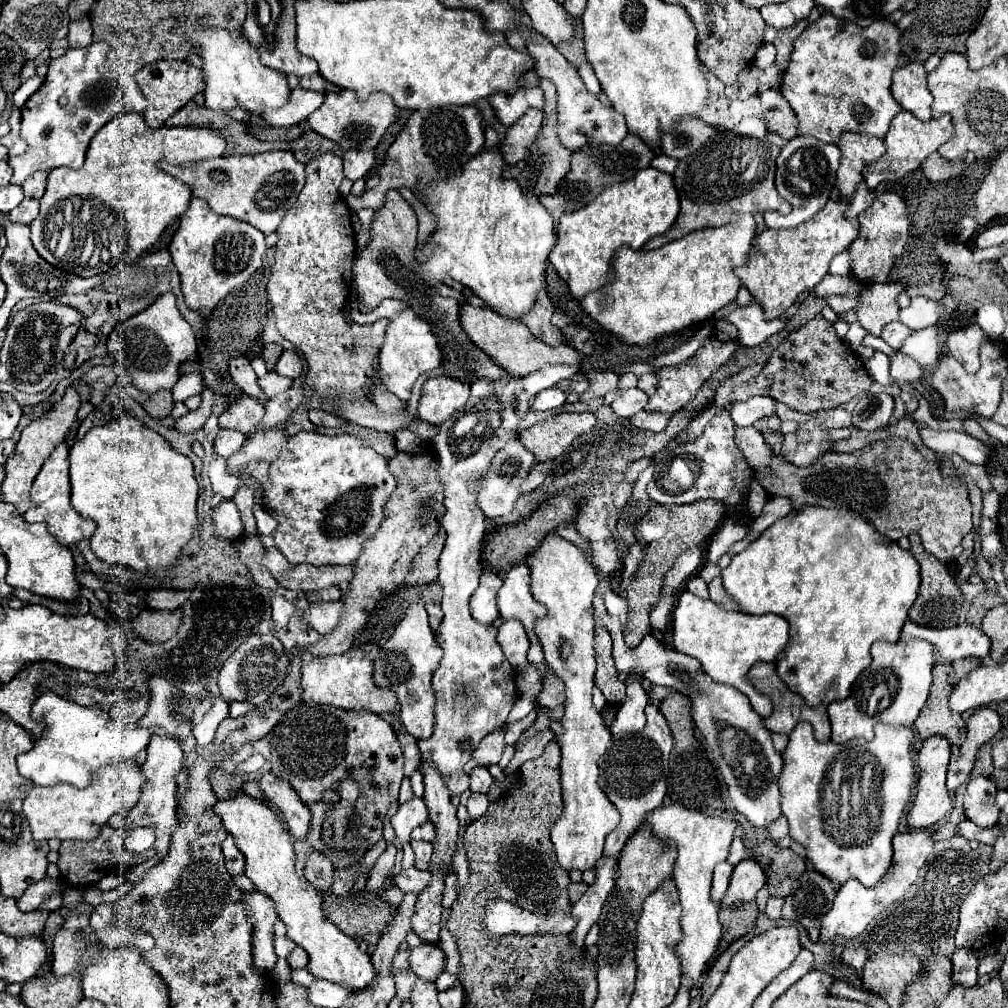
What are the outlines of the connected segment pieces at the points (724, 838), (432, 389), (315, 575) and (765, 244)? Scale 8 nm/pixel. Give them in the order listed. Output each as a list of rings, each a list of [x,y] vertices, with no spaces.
[[[671,803],[653,809],[647,815],[645,825],[653,827],[651,831],[655,831],[655,837],[659,837],[661,841],[673,841],[679,851],[673,869],[673,879],[679,889],[679,901],[683,905],[681,927],[685,935],[677,947],[677,953],[683,965],[683,975],[689,979],[689,983],[695,983],[703,975],[721,937],[721,923],[717,917],[719,907],[715,907],[715,903],[711,901],[709,891],[711,891],[713,867],[719,861],[725,861],[729,855],[729,845],[735,837],[735,821],[717,815],[705,815],[701,811],[691,811],[685,809],[683,805]]]
[[[445,375],[431,377],[423,383],[419,399],[419,419],[441,425],[447,421],[469,397],[469,385]]]
[[[267,549],[265,553],[265,565],[271,571],[271,575],[277,579],[277,583],[291,591],[319,591],[329,585],[339,585],[343,581],[353,579],[353,567],[355,565],[293,565],[287,561],[287,557],[279,549]]]
[[[829,199],[829,203],[801,227],[779,231],[765,229],[757,235],[757,239],[753,239],[749,259],[745,265],[735,269],[735,275],[751,291],[751,295],[759,299],[767,319],[777,319],[795,303],[797,295],[813,289],[827,275],[831,259],[845,251],[859,235],[853,221],[845,219],[845,209],[847,199]]]

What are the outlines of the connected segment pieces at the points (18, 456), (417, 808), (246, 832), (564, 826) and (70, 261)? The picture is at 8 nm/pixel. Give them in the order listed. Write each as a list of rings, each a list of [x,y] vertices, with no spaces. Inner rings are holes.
[[[69,387],[63,395],[63,399],[59,403],[55,403],[41,419],[37,421],[31,421],[23,431],[21,431],[21,439],[13,451],[13,455],[9,457],[9,461],[5,463],[5,471],[7,471],[7,477],[1,485],[1,493],[3,493],[3,499],[7,503],[13,503],[17,509],[17,513],[25,513],[29,507],[33,507],[31,503],[31,497],[29,497],[29,491],[31,491],[31,483],[35,481],[39,469],[43,467],[45,459],[51,455],[51,449],[61,443],[69,431],[69,427],[73,425],[73,421],[77,419],[77,409],[81,405],[81,397],[79,393]]]
[[[413,797],[411,801],[399,805],[397,813],[391,817],[391,825],[393,825],[393,829],[395,829],[397,839],[399,839],[401,843],[405,843],[405,841],[411,841],[411,831],[413,831],[417,825],[425,823],[427,819],[429,819],[429,811],[427,811],[423,799]]]
[[[237,793],[225,801],[217,801],[213,811],[223,819],[225,831],[235,837],[235,845],[245,855],[245,875],[259,891],[265,891],[275,905],[279,919],[287,925],[287,937],[309,953],[307,969],[317,979],[329,979],[345,983],[349,989],[365,989],[373,977],[375,967],[367,953],[361,953],[355,939],[339,931],[325,915],[321,907],[321,893],[317,893],[309,881],[297,877],[293,841],[281,819],[259,799]]]
[[[549,533],[539,541],[537,549],[527,555],[527,565],[531,569],[531,593],[539,603],[545,603],[545,607],[547,607],[547,617],[537,621],[535,633],[541,639],[541,647],[545,651],[545,659],[547,659],[549,667],[555,671],[557,677],[563,679],[565,695],[567,695],[565,715],[561,719],[563,735],[559,739],[559,747],[561,747],[561,789],[563,789],[565,807],[563,807],[563,813],[561,813],[559,821],[555,823],[555,827],[551,831],[551,841],[555,845],[555,853],[557,853],[557,859],[559,859],[561,867],[565,867],[567,871],[571,871],[571,869],[585,871],[585,869],[595,867],[595,861],[603,855],[603,843],[605,843],[607,833],[613,831],[619,823],[617,807],[605,797],[603,789],[597,783],[597,775],[599,775],[597,761],[605,755],[605,751],[609,749],[609,743],[611,743],[611,733],[609,733],[607,725],[603,723],[599,711],[595,711],[593,703],[591,703],[591,691],[593,691],[593,685],[595,685],[593,683],[595,655],[593,655],[593,611],[591,611],[593,605],[591,605],[591,601],[593,601],[593,591],[599,583],[599,577],[597,577],[595,569],[589,565],[589,561],[585,559],[583,551],[575,543],[559,537],[557,533]],[[563,641],[571,643],[571,655],[567,659],[563,659],[561,653],[559,653],[559,645]]]
[[[121,113],[117,115],[115,119],[111,119],[109,123],[105,123],[97,133],[95,137],[91,139],[89,147],[87,147],[87,159],[85,159],[85,165],[81,169],[67,169],[67,167],[59,167],[59,169],[53,169],[49,175],[47,175],[47,189],[45,189],[45,195],[41,197],[41,213],[39,217],[31,223],[31,241],[33,241],[33,247],[37,249],[37,253],[49,261],[51,265],[55,267],[61,267],[63,271],[69,271],[69,273],[75,273],[75,275],[81,275],[81,277],[89,277],[89,275],[99,275],[99,273],[105,273],[109,271],[113,265],[119,265],[119,263],[133,263],[137,257],[141,257],[143,251],[147,251],[159,237],[161,233],[165,231],[165,227],[175,219],[175,217],[181,217],[185,211],[187,211],[187,205],[189,205],[189,199],[191,199],[191,191],[187,189],[185,183],[181,181],[175,181],[175,177],[167,175],[163,169],[157,167],[157,163],[165,161],[165,163],[175,163],[175,165],[181,165],[181,163],[195,163],[195,161],[203,161],[203,159],[213,159],[213,157],[221,157],[225,151],[225,139],[221,139],[221,135],[217,135],[217,131],[209,131],[207,127],[149,127],[145,121],[143,121],[143,115],[141,113]]]

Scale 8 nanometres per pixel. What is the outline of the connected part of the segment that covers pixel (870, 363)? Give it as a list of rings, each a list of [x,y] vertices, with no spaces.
[[[875,351],[871,359],[865,361],[865,369],[869,377],[881,385],[891,385],[893,381],[889,379],[889,357],[881,351]]]

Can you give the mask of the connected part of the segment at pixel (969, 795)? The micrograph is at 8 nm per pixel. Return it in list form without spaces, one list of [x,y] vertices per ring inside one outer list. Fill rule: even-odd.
[[[973,777],[965,791],[965,815],[979,827],[995,827],[999,819],[997,805],[993,803],[997,793],[995,783],[989,777]]]

